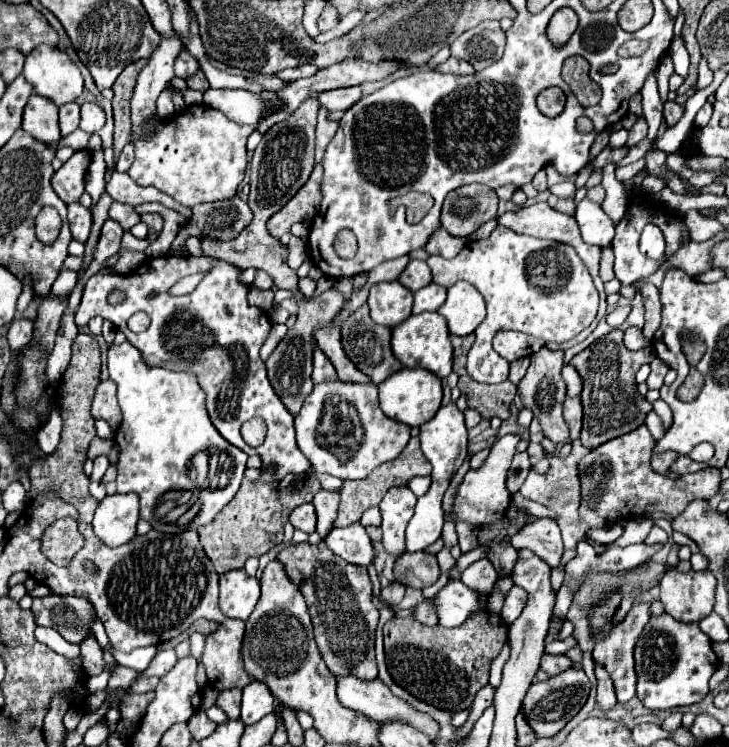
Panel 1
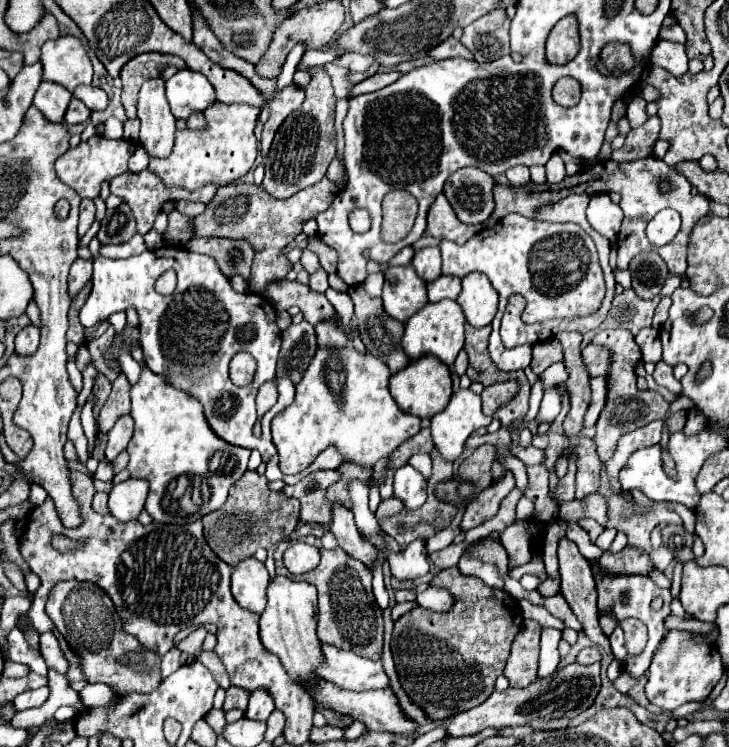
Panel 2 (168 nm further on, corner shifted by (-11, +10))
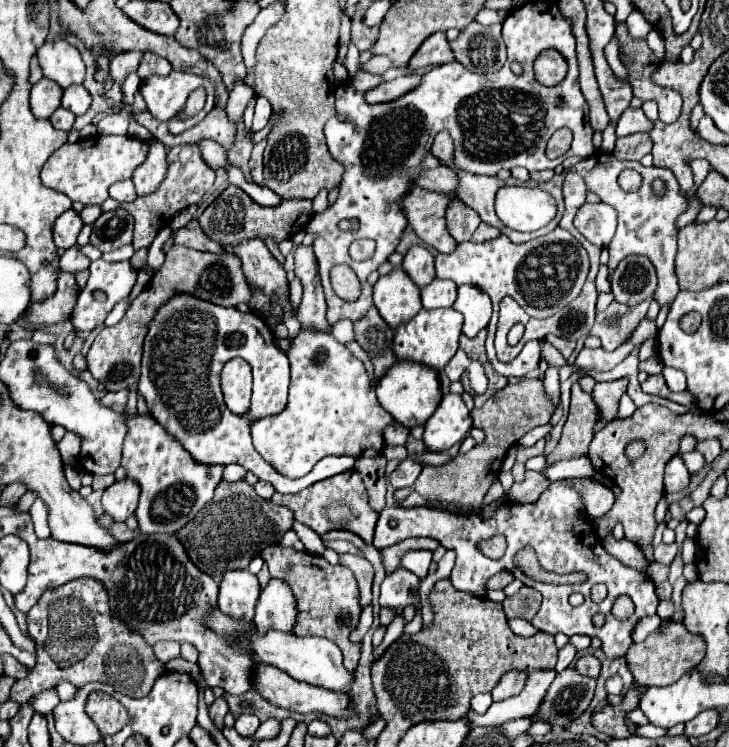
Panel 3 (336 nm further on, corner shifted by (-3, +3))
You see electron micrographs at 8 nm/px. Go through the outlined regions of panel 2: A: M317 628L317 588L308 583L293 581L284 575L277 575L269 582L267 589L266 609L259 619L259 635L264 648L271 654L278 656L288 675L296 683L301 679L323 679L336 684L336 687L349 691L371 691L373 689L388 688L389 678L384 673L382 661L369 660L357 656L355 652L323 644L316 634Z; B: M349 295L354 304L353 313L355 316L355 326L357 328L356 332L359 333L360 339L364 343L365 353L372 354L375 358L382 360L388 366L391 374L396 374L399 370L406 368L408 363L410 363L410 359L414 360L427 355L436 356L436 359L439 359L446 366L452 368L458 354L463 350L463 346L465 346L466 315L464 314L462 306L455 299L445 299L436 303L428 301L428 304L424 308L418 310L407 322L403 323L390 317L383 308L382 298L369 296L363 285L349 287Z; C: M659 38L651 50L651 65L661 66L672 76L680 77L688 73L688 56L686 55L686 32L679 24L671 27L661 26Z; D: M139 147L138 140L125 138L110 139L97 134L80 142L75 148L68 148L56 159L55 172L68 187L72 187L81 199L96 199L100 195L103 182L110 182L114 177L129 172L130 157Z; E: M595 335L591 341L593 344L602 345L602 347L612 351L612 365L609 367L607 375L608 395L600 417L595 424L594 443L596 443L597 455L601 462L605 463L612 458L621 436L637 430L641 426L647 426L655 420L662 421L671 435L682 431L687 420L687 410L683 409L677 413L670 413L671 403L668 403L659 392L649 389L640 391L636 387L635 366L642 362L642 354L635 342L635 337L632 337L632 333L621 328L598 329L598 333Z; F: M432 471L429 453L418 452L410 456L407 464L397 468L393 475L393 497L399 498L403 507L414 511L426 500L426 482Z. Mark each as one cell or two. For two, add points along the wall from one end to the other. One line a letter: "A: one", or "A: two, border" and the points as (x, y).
A: two, border (321, 643), (322, 662), (313, 671), (316, 677)
B: two, border (405, 323), (400, 345), (410, 358)
C: two, border (658, 39), (677, 41), (683, 46)
D: one
E: one
F: two, border (407, 463), (411, 464), (427, 478)

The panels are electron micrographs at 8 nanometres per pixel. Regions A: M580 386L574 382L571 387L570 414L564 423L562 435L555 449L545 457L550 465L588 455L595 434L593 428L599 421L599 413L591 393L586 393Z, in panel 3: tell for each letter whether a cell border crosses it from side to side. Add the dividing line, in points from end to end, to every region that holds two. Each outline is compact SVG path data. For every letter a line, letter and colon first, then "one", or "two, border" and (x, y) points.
A: one

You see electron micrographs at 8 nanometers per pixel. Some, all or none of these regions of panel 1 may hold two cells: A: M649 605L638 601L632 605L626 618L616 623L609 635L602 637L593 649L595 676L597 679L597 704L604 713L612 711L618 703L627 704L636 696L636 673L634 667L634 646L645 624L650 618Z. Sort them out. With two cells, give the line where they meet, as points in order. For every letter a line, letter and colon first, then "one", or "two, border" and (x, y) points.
A: two, border (596, 664), (598, 663), (610, 677), (618, 702)

